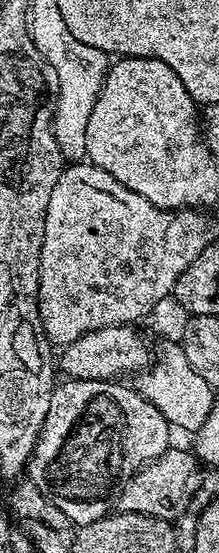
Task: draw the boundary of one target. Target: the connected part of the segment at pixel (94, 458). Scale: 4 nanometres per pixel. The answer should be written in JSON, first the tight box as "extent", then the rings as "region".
{"extent":[30,379,170,527],"region":[[[71,379],[65,380],[65,382],[65,385],[57,384],[50,395],[50,411],[46,411],[44,427],[40,430],[40,437],[36,441],[36,450],[32,452],[30,479],[38,488],[44,490],[44,494],[48,496],[50,503],[54,503],[54,507],[62,510],[72,520],[72,524],[79,527],[81,525],[89,525],[98,519],[108,516],[114,502],[117,500],[118,490],[123,486],[124,482],[129,481],[145,465],[150,464],[151,461],[157,461],[161,455],[168,452],[170,448],[170,442],[168,442],[170,426],[167,419],[162,415],[162,411],[158,411],[158,407],[154,407],[154,403],[147,401],[144,398],[144,394],[135,388],[132,388],[132,390],[127,389],[124,385],[120,385],[124,383],[117,383],[115,380],[73,381]]]}

